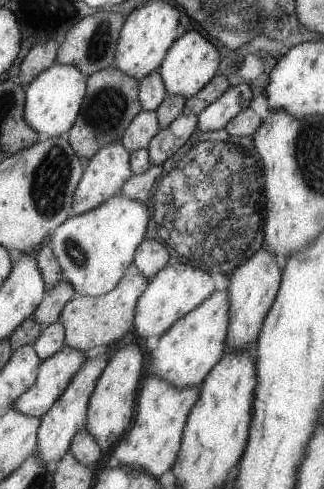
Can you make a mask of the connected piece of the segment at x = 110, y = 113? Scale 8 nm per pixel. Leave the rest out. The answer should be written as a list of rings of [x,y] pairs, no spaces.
[[[116,67],[89,76],[85,105],[74,124],[73,130],[68,134],[70,145],[76,150],[78,157],[86,161],[85,174],[82,176],[82,181],[78,184],[78,189],[74,194],[73,208],[76,215],[87,214],[94,208],[98,208],[116,194],[121,193],[126,182],[133,178],[131,151],[123,146],[121,140],[132,122],[138,117],[138,114],[143,112],[141,99],[139,98],[140,94],[141,82],[121,72]]]

